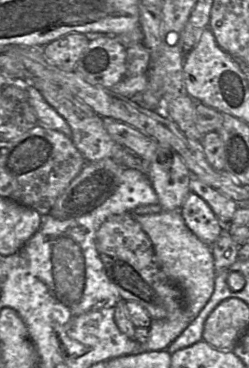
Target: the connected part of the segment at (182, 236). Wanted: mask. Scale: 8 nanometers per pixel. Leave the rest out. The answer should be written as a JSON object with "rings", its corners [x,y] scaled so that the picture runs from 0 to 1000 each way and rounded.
{"rings":[[[727,568],[590,584],[550,584],[538,576],[522,582],[606,652],[647,731],[735,793],[739,826],[715,859],[707,864],[610,870],[598,889],[598,918],[582,935],[566,938],[566,957],[667,951],[795,859],[855,796],[871,745],[851,674],[751,617]]]}

